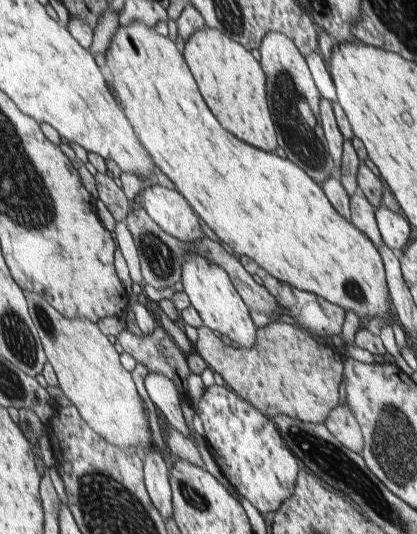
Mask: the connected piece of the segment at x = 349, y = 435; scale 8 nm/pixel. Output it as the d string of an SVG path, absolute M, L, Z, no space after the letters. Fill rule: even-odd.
M340 403L329 413L324 421L327 431L342 443L347 449L356 454L360 454L363 449L362 431L356 422L350 407L345 403Z

